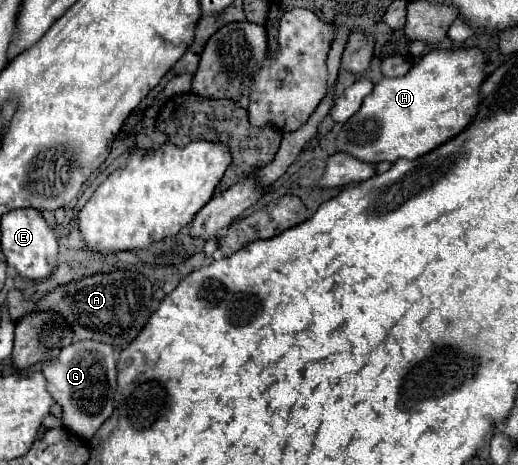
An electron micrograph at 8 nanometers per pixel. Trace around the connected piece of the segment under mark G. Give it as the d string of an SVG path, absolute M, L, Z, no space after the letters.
M74 340L64 346L58 358L42 362L42 374L48 382L48 392L62 408L62 422L74 436L88 442L96 430L110 418L116 392L116 358L114 348L102 342Z

